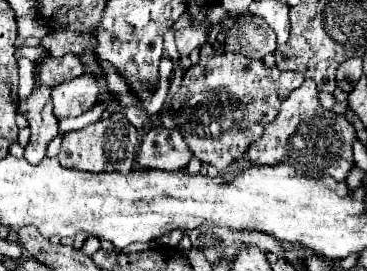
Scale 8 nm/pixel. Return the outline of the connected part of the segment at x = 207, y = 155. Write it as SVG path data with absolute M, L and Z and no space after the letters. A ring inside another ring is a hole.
M211 44L201 48L201 58L183 76L183 84L159 112L165 128L179 130L193 154L203 162L227 174L251 142L277 116L283 100L303 82L301 72L281 72L265 68L263 62L249 60L243 54L213 52Z

